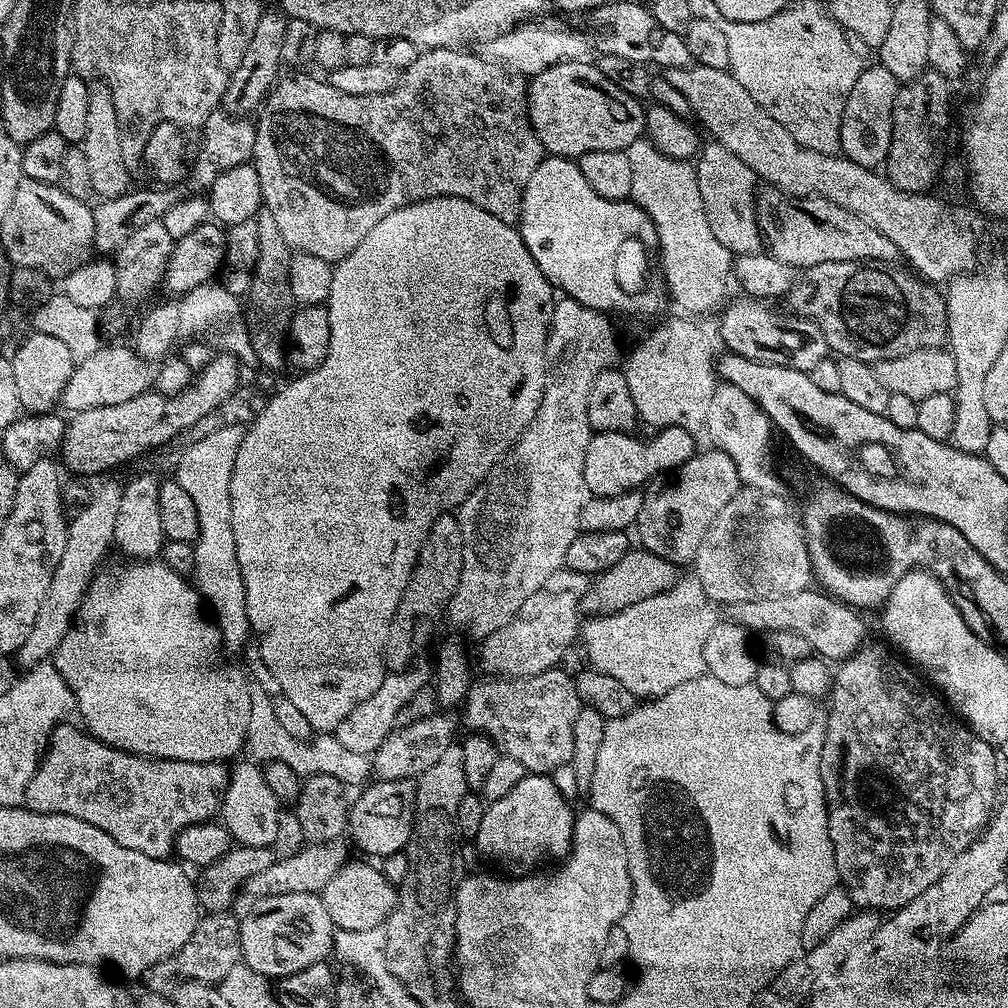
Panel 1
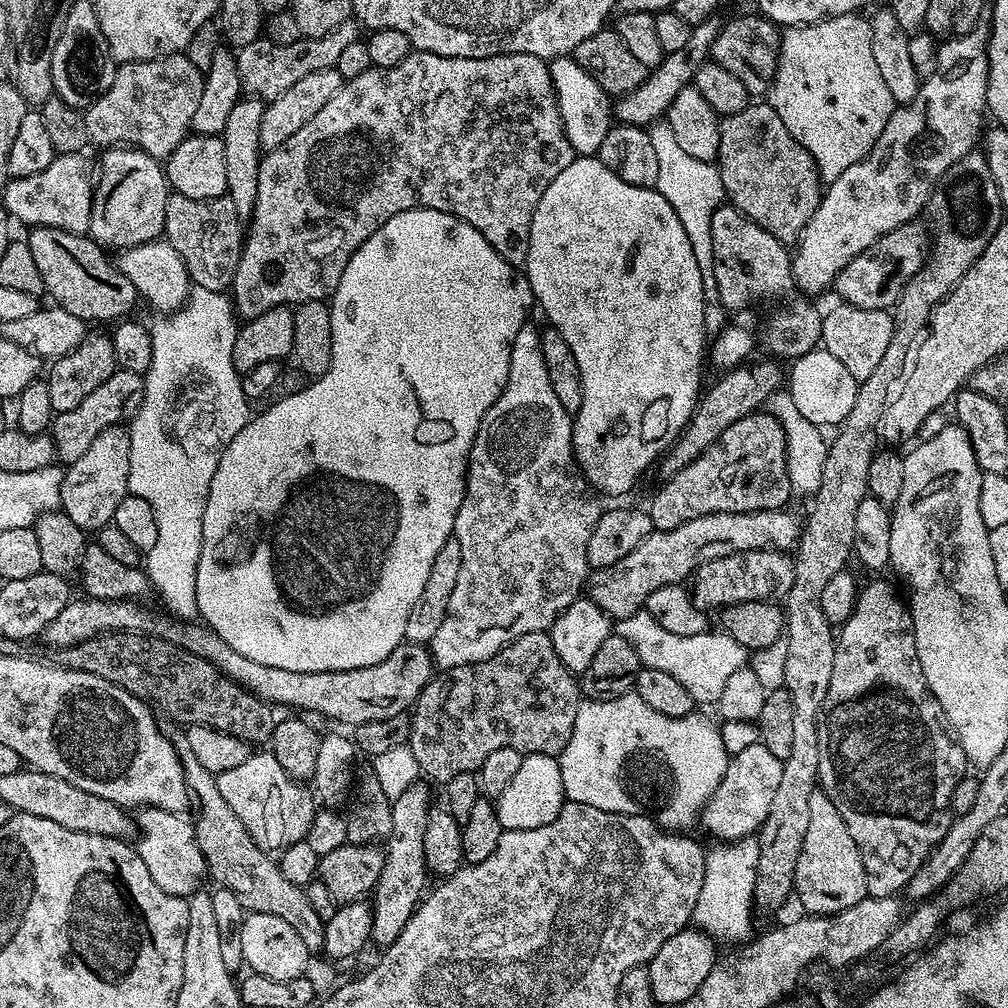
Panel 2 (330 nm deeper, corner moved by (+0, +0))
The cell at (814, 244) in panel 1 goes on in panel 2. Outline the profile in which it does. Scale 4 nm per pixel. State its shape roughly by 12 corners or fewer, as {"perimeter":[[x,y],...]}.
{"perimeter":[[771,104],[721,119],[727,203],[799,241],[820,205],[814,158]]}

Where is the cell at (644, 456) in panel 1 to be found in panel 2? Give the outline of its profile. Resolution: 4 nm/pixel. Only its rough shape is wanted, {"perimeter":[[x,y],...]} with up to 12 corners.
{"perimeter":[[580,154],[522,268],[574,350],[576,465],[624,496],[702,395],[674,206]]}

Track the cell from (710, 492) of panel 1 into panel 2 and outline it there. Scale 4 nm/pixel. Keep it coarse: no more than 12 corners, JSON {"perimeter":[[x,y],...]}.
{"perimeter":[[776,417],[738,418],[667,477],[657,532],[794,496]]}

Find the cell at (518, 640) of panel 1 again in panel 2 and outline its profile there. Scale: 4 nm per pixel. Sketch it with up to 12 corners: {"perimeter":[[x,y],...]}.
{"perimeter":[[788,510],[719,512],[652,531],[590,576],[613,621],[735,552],[795,549]]}

